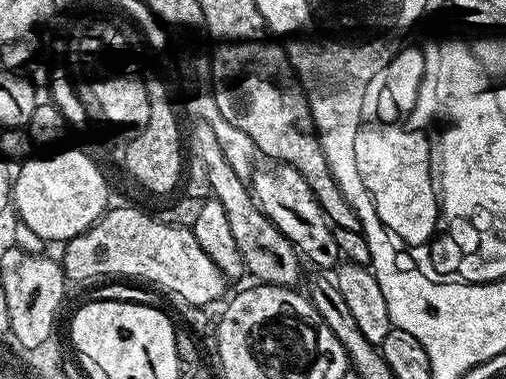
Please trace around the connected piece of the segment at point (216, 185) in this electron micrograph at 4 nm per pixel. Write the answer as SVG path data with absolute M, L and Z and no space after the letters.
M203 122L197 123L197 125L197 128L192 132L193 141L191 143L198 150L199 157L203 157L203 162L207 167L211 195L218 202L222 202L222 206L226 209L226 218L230 221L230 234L234 234L234 242L238 242L238 254L242 254L242 262L247 275L249 277L251 275L256 276L252 278L255 278L262 284L277 284L283 288L299 285L300 262L302 263L300 252L297 251L295 245L285 238L278 226L272 224L271 219L254 199L249 185L244 180L238 178L238 174L234 174L234 170L230 170L230 162L226 162L226 158L222 155L222 146L218 146L218 138L214 138L212 127Z

